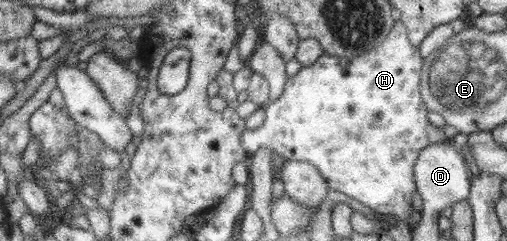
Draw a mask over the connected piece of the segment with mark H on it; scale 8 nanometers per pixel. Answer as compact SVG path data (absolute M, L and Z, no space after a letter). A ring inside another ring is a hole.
M400 20L394 21L393 27L387 32L385 39L371 51L363 55L356 55L351 59L333 55L320 55L311 65L301 66L293 76L288 77L285 80L284 88L282 89L279 100L276 102L270 102L267 104L266 113L267 118L265 124L261 128L257 128L255 131L246 130L243 132L243 147L246 148L247 153L252 156L259 152L261 149L271 148L271 150L278 152L285 160L293 161L307 161L311 163L313 167L318 169L326 179L326 183L329 185L329 189L345 194L345 196L359 201L363 205L366 205L373 212L381 213L385 215L393 215L397 220L404 221L408 224L412 221L410 216L411 196L416 191L413 167L415 161L419 156L419 153L427 145L437 144L445 142L445 135L443 129L433 127L428 123L427 109L425 103L421 100L419 93L419 74L421 69L423 58L418 54L417 48L411 45L411 42L407 39L406 29Z

